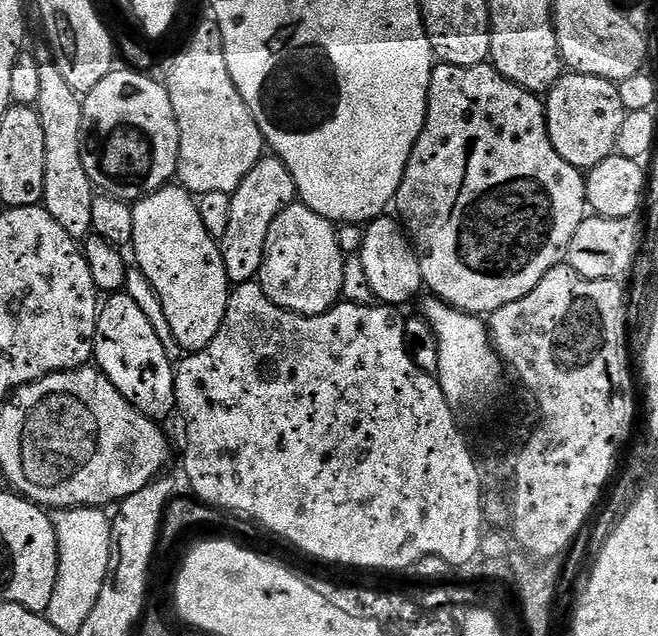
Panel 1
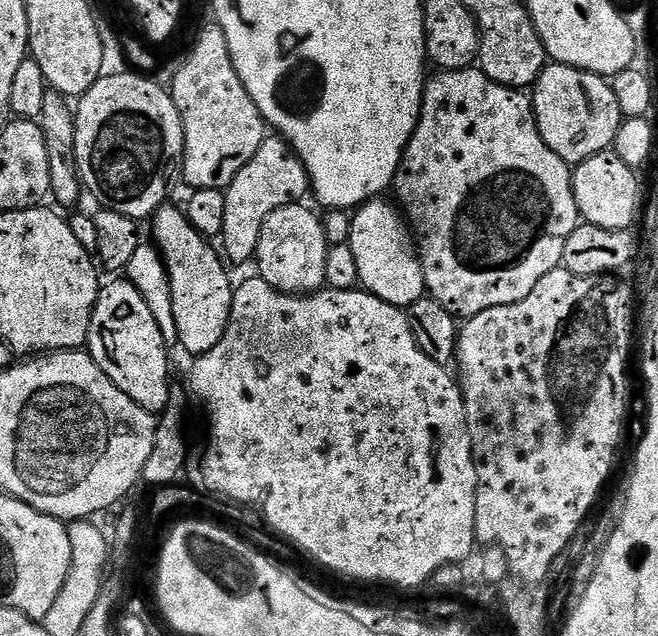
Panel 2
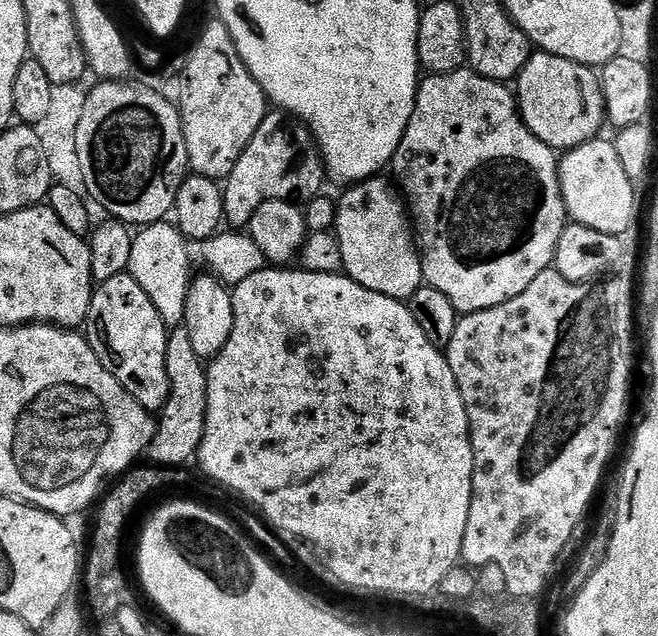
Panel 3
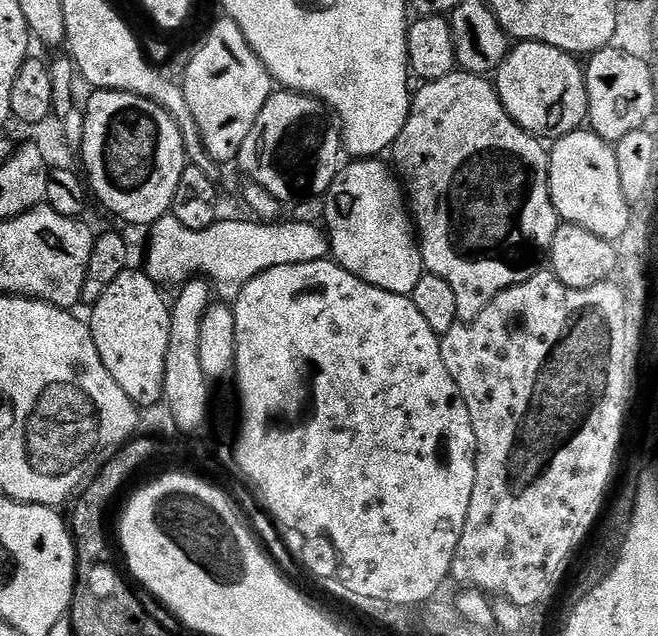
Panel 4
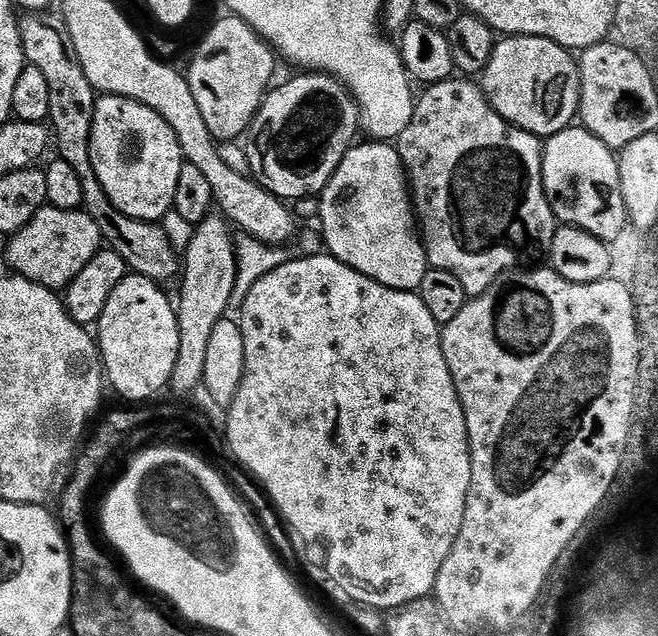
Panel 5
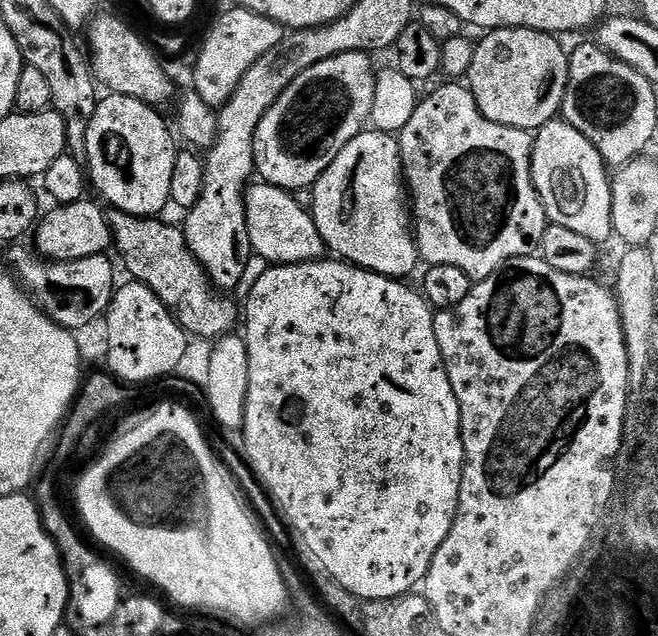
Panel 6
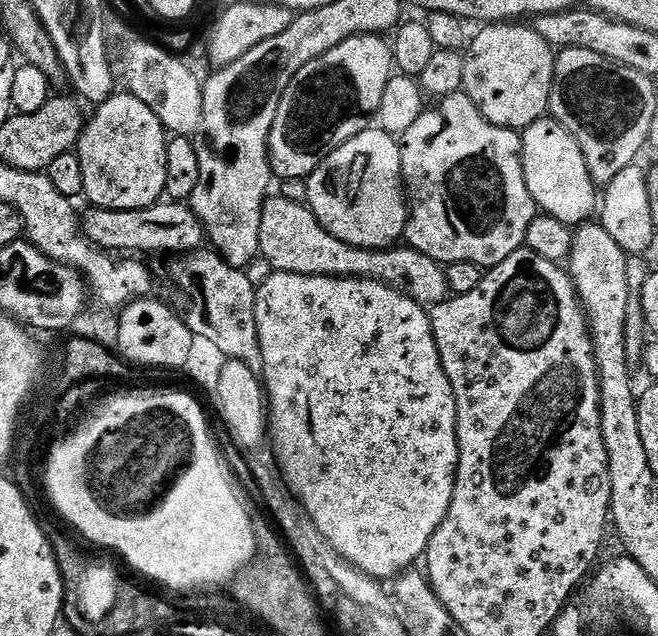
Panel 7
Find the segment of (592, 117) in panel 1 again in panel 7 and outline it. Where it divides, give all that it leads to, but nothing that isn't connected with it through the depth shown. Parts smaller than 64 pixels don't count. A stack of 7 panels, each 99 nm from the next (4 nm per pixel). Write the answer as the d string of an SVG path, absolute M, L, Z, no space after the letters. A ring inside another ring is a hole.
M492 22L481 28L484 29L473 40L471 37L466 48L466 78L462 91L472 99L474 106L478 106L480 113L491 124L523 130L536 120L545 119L554 86L557 53L546 42L546 38L542 38L542 34L538 34L524 22Z

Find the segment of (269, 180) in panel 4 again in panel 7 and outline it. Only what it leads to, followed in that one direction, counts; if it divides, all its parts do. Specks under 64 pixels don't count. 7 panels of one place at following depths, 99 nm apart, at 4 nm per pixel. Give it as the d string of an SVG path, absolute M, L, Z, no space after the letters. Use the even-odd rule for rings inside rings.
M380 34L346 38L346 42L302 66L290 86L286 86L278 114L274 114L274 126L268 139L273 173L284 180L303 181L311 176L338 146L370 127L372 115L381 111L386 86L393 76L392 46Z

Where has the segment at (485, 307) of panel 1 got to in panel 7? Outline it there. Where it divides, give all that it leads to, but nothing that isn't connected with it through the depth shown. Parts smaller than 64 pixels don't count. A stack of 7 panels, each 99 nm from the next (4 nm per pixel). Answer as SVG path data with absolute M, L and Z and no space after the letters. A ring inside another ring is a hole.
M462 90L454 93L453 96L443 97L437 104L440 104L437 108L429 107L422 115L418 116L414 126L410 126L410 130L403 132L402 139L399 141L404 186L410 197L410 215L408 229L404 232L404 240L407 247L434 258L441 266L447 266L454 262L474 262L474 266L487 270L498 266L498 262L506 262L506 258L510 258L510 254L525 247L524 239L530 230L530 222L534 222L534 218L538 215L538 206L526 186L526 174L522 170L521 133L514 128L503 128L497 124L491 124L480 113L478 106L474 106L472 99Z

